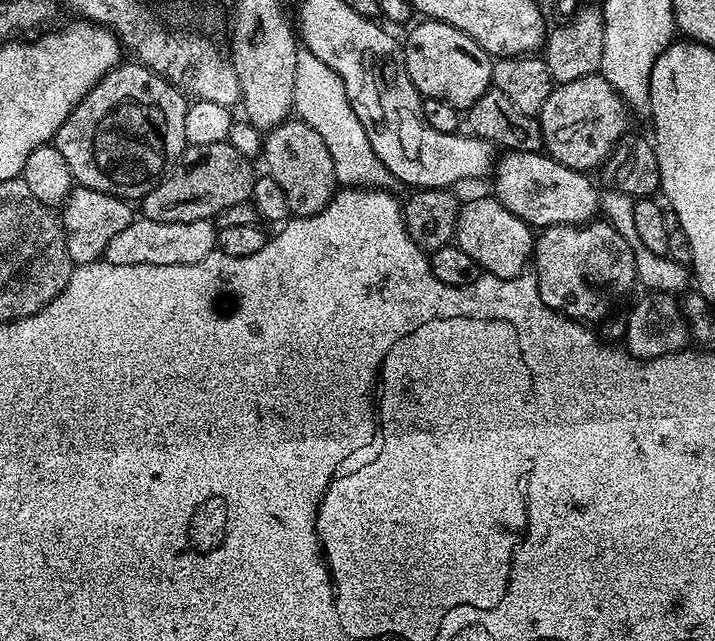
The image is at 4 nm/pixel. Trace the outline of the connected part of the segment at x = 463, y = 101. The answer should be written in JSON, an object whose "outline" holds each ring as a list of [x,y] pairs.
{"outline":[[[429,19],[420,23],[424,24],[417,28],[409,27],[408,37],[402,40],[406,74],[410,74],[410,82],[414,82],[421,97],[450,102],[450,106],[457,110],[468,109],[492,87],[493,57],[482,50],[474,38],[462,34],[462,30],[454,26]]]}

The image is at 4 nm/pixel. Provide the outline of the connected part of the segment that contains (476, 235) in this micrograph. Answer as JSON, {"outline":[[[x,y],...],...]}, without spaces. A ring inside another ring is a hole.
{"outline":[[[495,195],[476,196],[473,200],[464,200],[460,205],[460,213],[456,219],[456,235],[454,243],[462,250],[466,250],[466,254],[470,254],[470,258],[474,258],[476,265],[487,275],[497,276],[503,280],[509,280],[515,276],[521,275],[525,271],[524,268],[529,267],[530,261],[534,256],[534,232],[526,223],[522,222],[522,218],[518,218],[518,214],[510,214],[510,210],[506,210],[506,206],[502,206],[502,202],[496,200]]]}

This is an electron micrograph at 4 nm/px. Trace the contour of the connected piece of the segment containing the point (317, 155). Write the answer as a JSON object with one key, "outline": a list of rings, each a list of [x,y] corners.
{"outline":[[[299,118],[288,119],[265,135],[262,149],[263,160],[266,164],[267,175],[274,178],[278,186],[281,186],[282,190],[285,191],[286,200],[290,205],[292,215],[295,217],[316,216],[332,201],[338,190],[336,175],[334,174],[334,162],[330,158],[326,142]]]}

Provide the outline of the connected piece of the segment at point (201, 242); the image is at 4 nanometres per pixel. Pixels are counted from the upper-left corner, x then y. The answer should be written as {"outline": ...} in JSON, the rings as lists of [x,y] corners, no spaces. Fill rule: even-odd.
{"outline":[[[134,218],[126,230],[122,230],[110,246],[106,246],[103,259],[114,266],[178,266],[202,262],[211,252],[217,251],[218,229],[212,220],[194,222],[154,222]]]}

